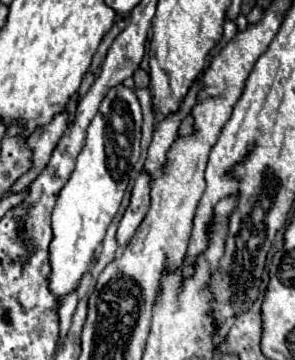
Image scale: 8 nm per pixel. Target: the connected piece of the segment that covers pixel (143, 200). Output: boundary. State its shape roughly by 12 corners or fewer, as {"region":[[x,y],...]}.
{"region":[[135,180],[131,202],[117,228],[119,246],[127,246],[149,210],[149,180]]}

